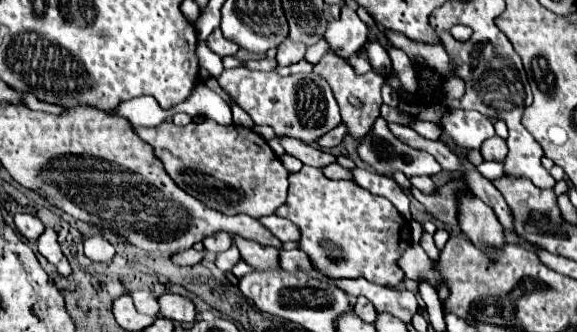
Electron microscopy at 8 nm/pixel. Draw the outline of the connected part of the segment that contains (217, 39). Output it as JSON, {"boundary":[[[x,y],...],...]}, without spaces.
{"boundary":[[[219,28],[209,34],[209,38],[205,40],[205,44],[207,44],[215,54],[219,54],[219,56],[235,56],[235,52],[239,50],[239,46],[235,46],[235,42],[223,38],[223,34],[221,34]]]}

